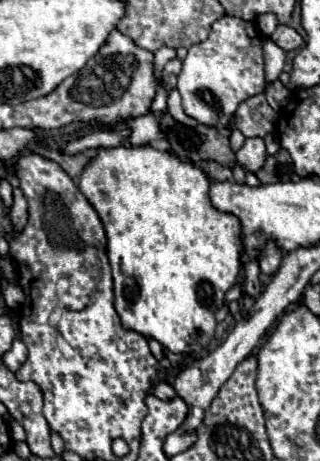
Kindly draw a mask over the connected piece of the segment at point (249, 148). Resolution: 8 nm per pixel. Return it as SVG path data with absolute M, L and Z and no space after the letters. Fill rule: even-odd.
M260 137L246 139L244 145L238 149L236 157L238 157L238 163L240 163L242 167L246 167L248 171L256 173L256 171L264 165L264 159L266 159L264 139L260 139Z

